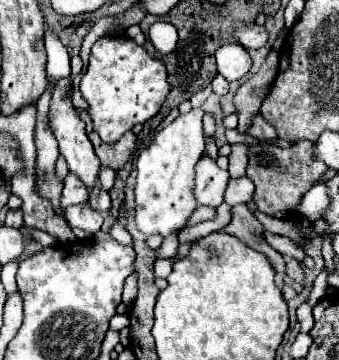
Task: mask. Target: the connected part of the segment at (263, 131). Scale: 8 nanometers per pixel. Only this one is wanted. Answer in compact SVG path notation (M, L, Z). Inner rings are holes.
M254 115L252 123L250 123L248 133L250 133L250 135L254 135L256 139L260 139L260 141L276 139L276 131L274 131L274 127L272 127L270 123L266 123L266 121L262 119L262 115Z

